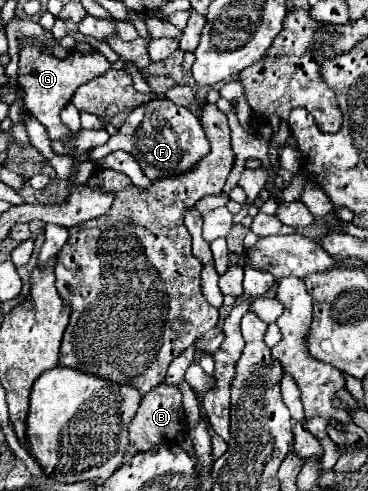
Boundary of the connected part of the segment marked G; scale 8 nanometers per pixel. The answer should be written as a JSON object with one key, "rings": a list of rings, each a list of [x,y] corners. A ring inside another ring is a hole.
{"rings":[[[32,41],[32,43],[26,43],[20,47],[18,83],[26,91],[26,95],[24,95],[26,111],[32,113],[48,129],[52,139],[64,139],[70,135],[70,127],[62,123],[60,111],[70,103],[74,91],[82,83],[104,75],[108,69],[112,69],[112,63],[108,63],[108,59],[96,51],[88,53],[88,55],[72,51],[72,55],[68,55],[66,59],[56,59],[54,55],[42,53],[42,49],[44,49],[44,45],[40,41]]]}

